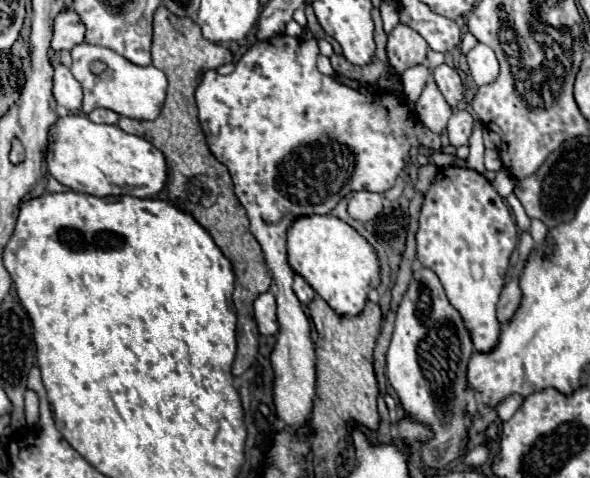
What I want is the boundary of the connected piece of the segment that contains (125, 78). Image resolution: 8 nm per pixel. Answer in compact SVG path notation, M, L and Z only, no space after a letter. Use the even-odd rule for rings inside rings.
M80 43L72 49L72 75L80 81L84 89L84 101L82 101L82 113L90 113L98 107L106 107L116 111L118 115L130 117L130 119L146 119L152 121L160 115L166 95L166 75L156 69L154 65L140 67L130 63L128 59L120 57L118 53L112 53L110 49ZM92 61L104 61L108 67L100 75L94 75L90 71Z

